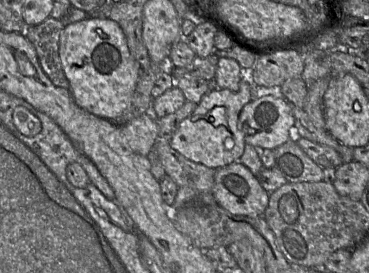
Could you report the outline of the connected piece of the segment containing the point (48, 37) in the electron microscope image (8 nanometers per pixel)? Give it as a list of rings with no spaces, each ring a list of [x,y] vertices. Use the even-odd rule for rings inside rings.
[[[49,17],[38,25],[27,26],[24,36],[35,47],[40,65],[51,82],[69,90],[59,55],[60,35],[64,27],[61,20]]]

